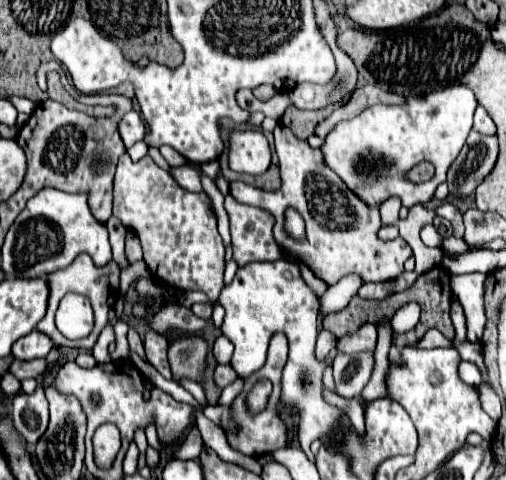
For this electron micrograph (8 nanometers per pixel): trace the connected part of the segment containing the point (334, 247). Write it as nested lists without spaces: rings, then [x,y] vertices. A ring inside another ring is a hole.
[[[278,124],[274,130],[274,140],[280,160],[280,188],[266,192],[244,182],[230,182],[232,198],[238,198],[242,204],[272,212],[276,218],[276,242],[282,244],[290,258],[302,260],[328,286],[336,284],[348,274],[358,274],[362,282],[386,282],[398,278],[404,272],[404,262],[412,256],[412,248],[402,238],[382,242],[376,236],[380,230],[378,210],[370,210],[370,206],[366,206],[360,198],[354,198],[338,174],[326,166],[322,152],[318,148],[310,148],[304,140],[296,140],[290,134],[290,128]],[[288,208],[294,208],[302,214],[308,230],[306,242],[294,242],[294,238],[286,232],[284,212]]]

